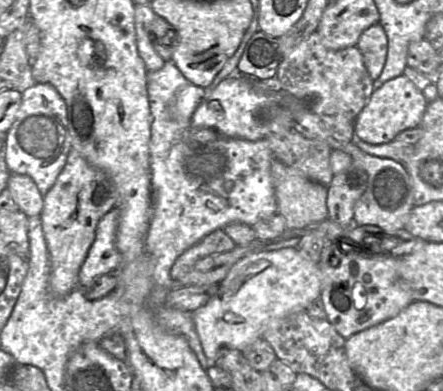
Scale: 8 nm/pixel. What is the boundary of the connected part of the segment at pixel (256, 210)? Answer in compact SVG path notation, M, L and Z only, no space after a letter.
M172 60L166 61L160 70L147 71L147 92L152 115L150 140L152 218L144 252L152 259L154 266L147 307L161 328L168 333L182 335L187 339L201 367L206 370L209 367L209 361L203 352L191 312L173 309L166 305L168 293L175 288L175 280L170 273L171 267L183 252L214 230L224 229L231 223L243 223L252 227L257 222L277 214L278 206L271 176L274 154L267 139L249 141L229 138L213 129L195 128L189 122L182 123L171 119L168 107L176 93L187 83L189 83L188 80Z

